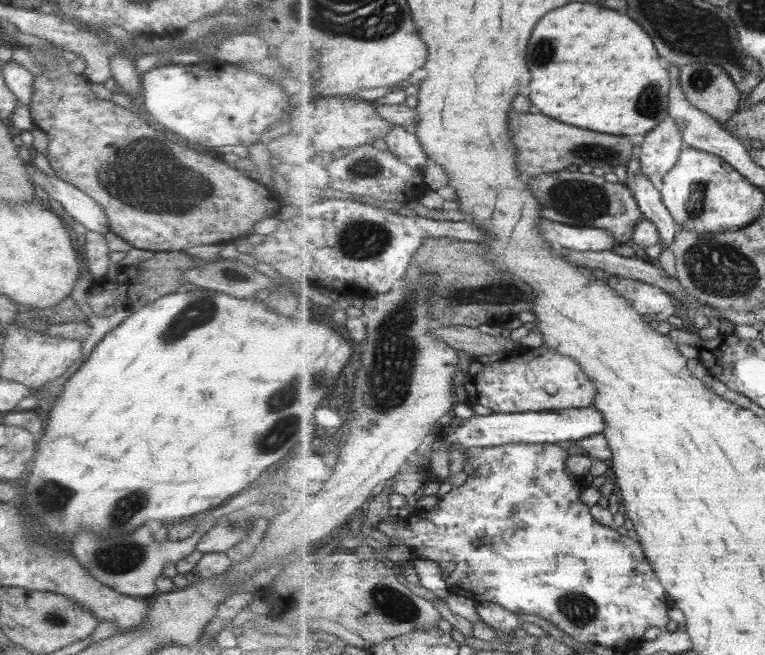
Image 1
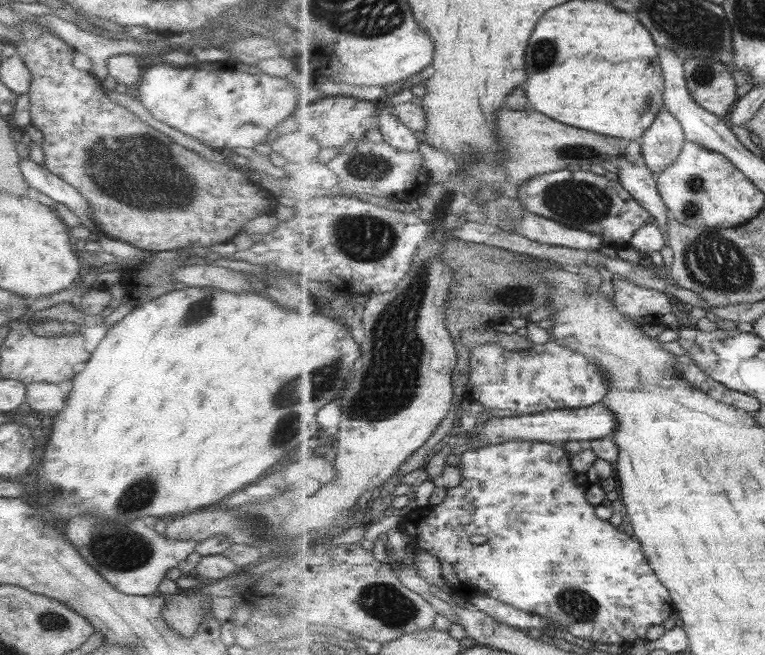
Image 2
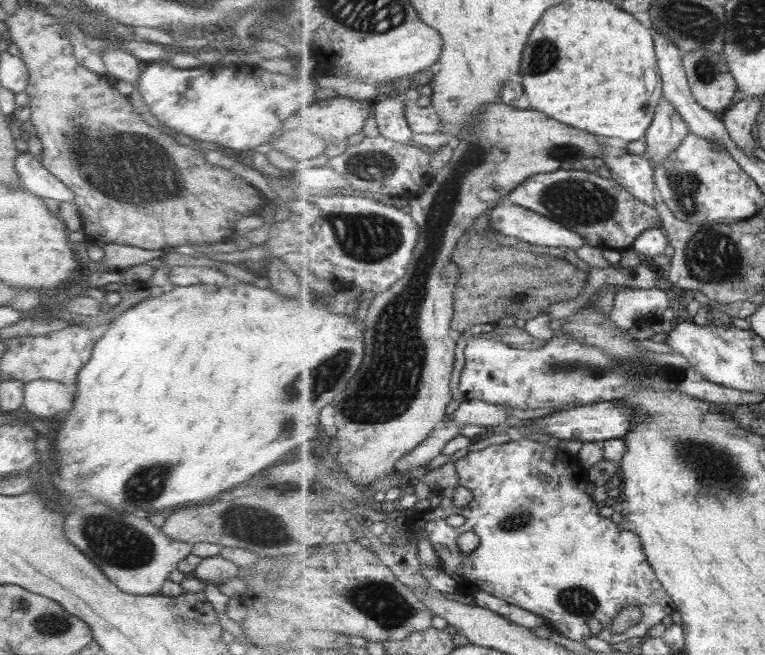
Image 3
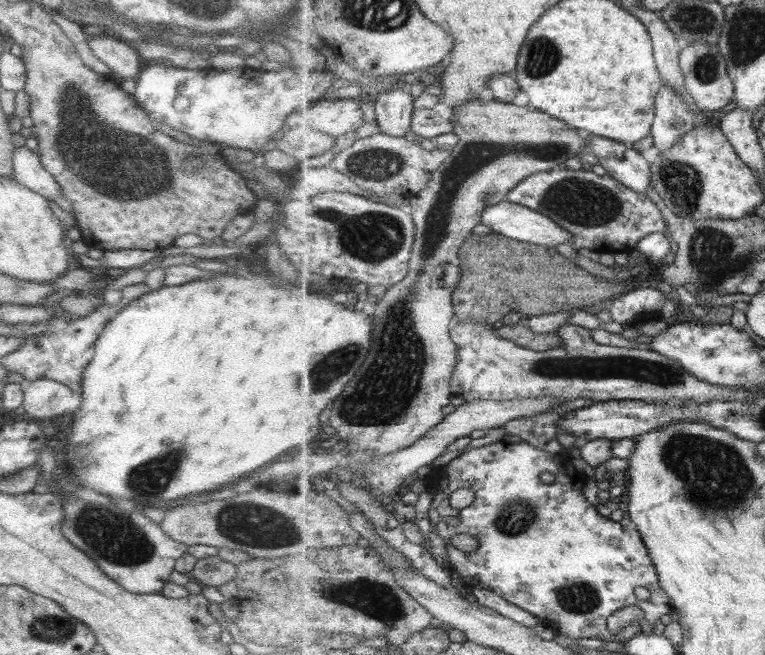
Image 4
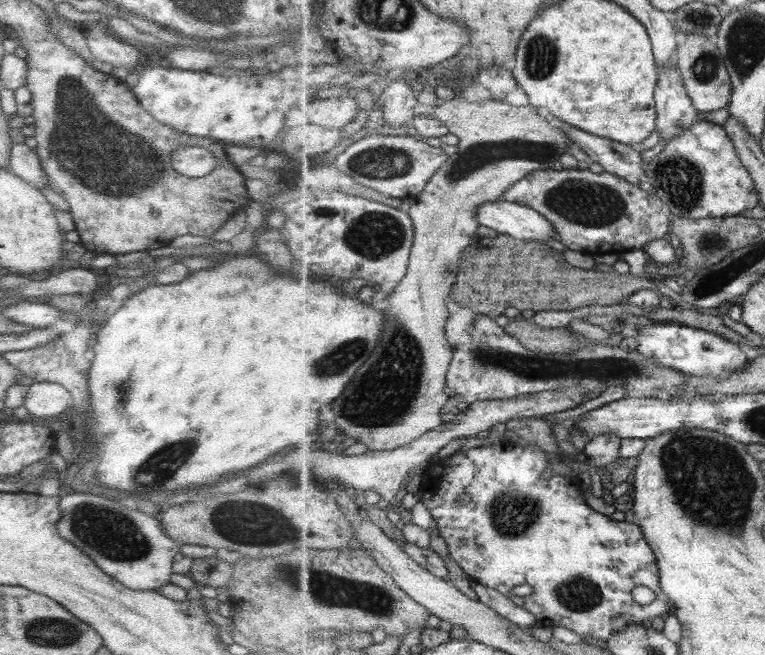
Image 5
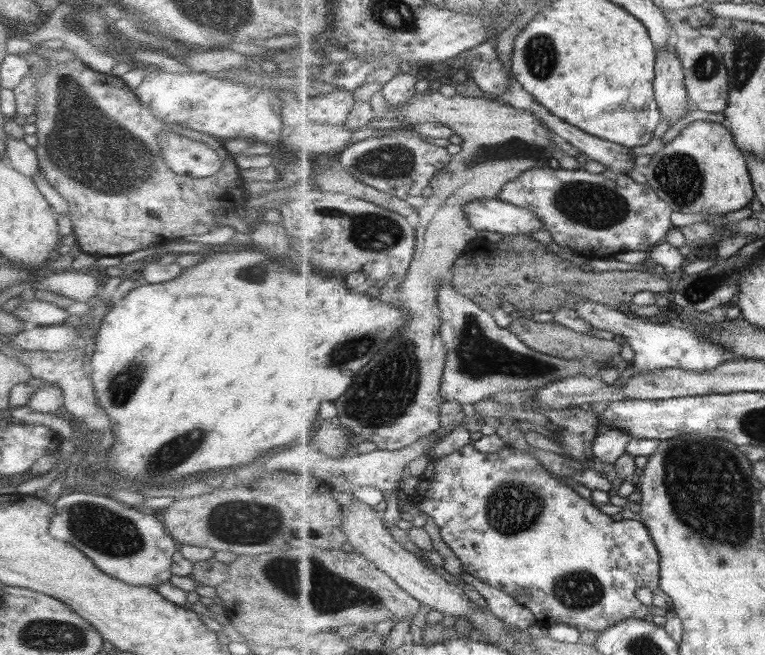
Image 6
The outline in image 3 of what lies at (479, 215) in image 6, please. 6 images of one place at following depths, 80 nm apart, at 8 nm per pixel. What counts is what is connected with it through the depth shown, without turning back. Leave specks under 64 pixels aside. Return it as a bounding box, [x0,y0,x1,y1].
[488,205,587,249]

